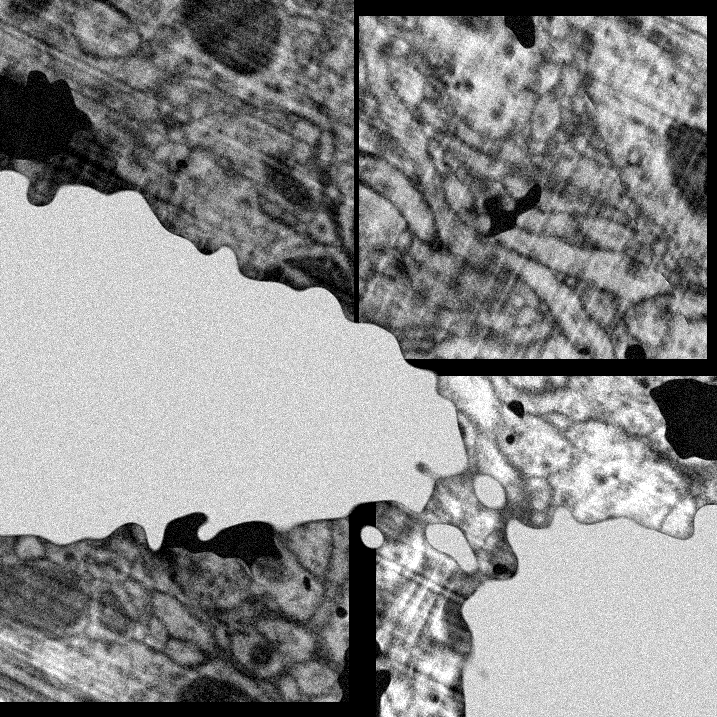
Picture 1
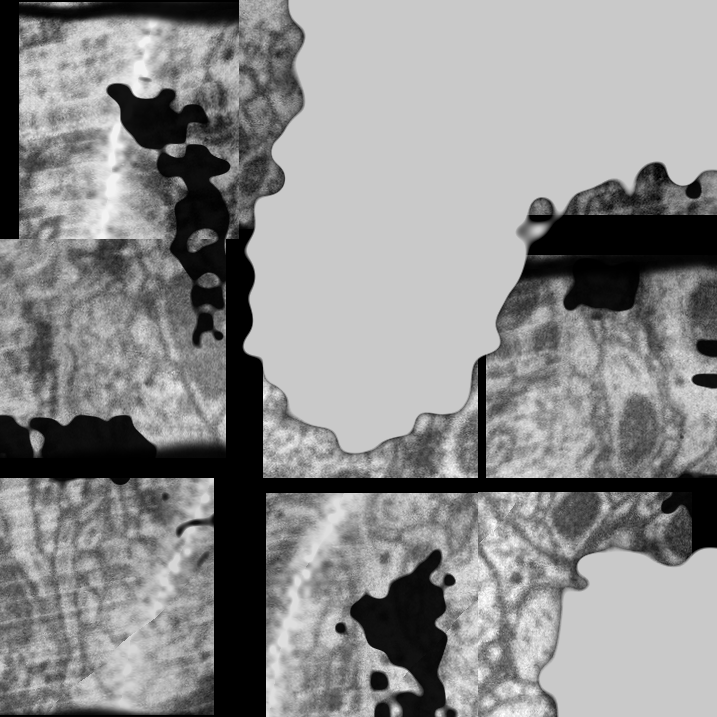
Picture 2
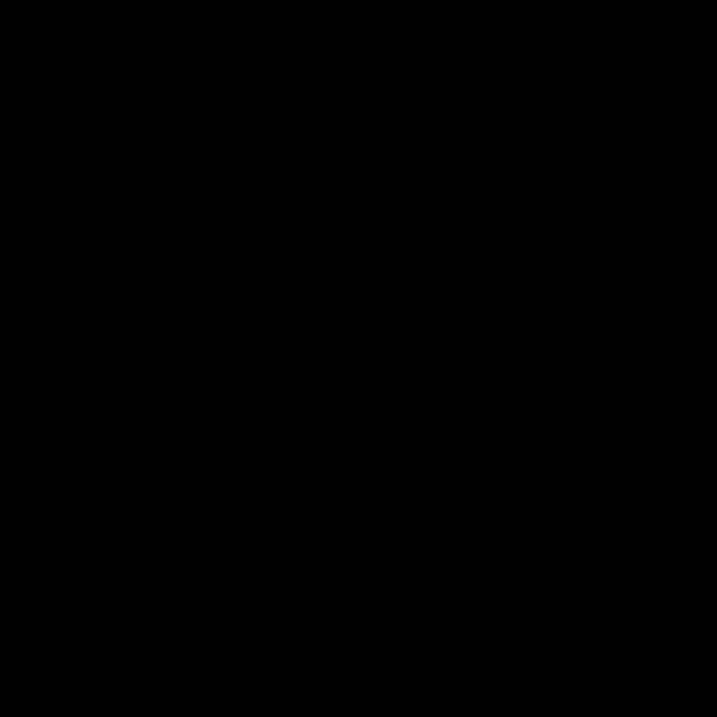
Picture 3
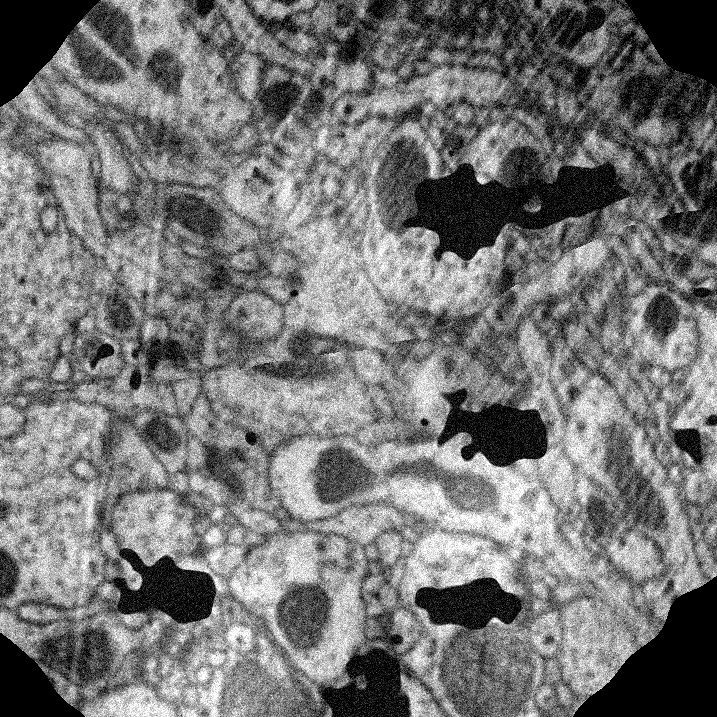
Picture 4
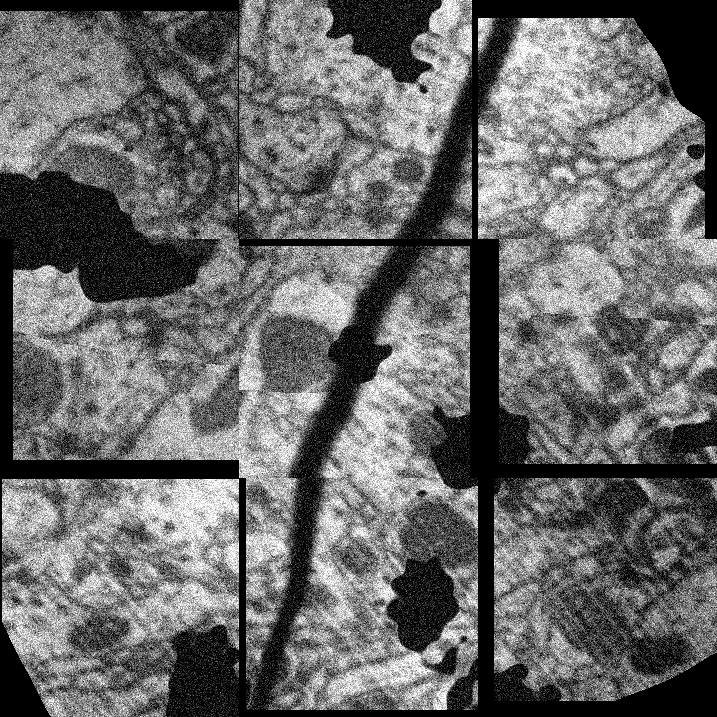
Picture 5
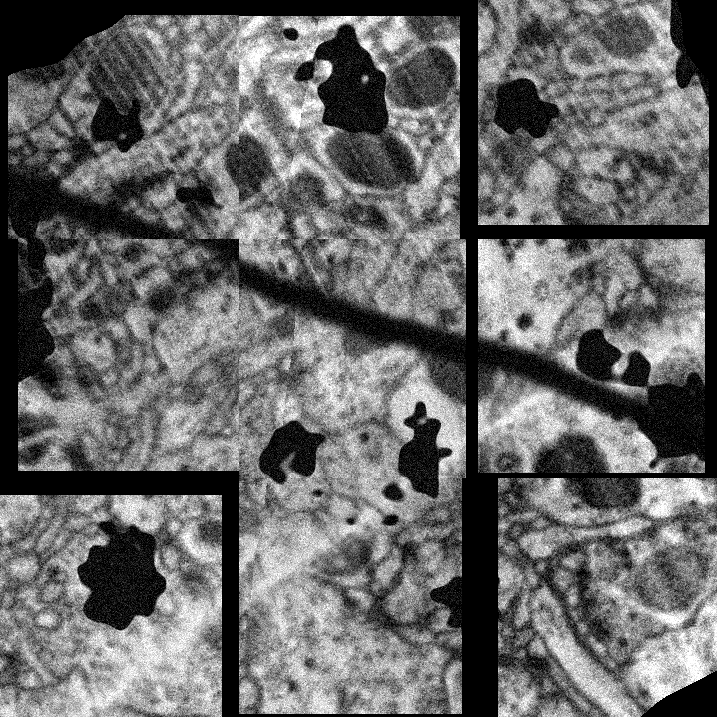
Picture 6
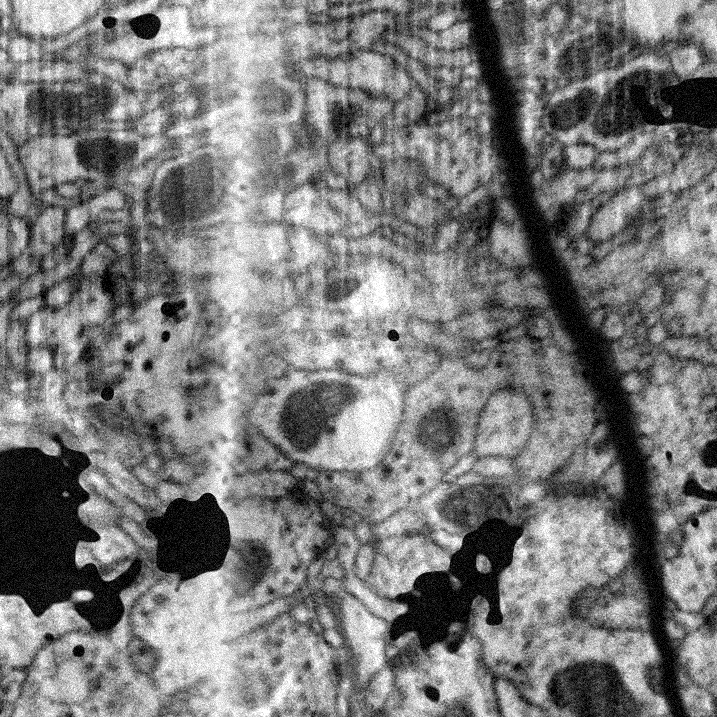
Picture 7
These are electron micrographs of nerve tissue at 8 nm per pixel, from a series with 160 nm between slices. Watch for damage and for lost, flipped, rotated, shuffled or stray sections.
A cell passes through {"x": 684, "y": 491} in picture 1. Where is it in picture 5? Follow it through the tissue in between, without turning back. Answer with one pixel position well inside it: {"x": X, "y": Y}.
{"x": 47, "y": 380}

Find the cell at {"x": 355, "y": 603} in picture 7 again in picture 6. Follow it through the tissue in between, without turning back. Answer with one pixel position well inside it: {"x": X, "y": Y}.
{"x": 548, "y": 616}

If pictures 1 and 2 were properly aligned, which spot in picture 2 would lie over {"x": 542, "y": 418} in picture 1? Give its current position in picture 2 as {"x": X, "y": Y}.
{"x": 480, "y": 499}

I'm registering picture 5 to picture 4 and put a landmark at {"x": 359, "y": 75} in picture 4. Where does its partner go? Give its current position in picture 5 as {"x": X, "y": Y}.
{"x": 613, "y": 414}

